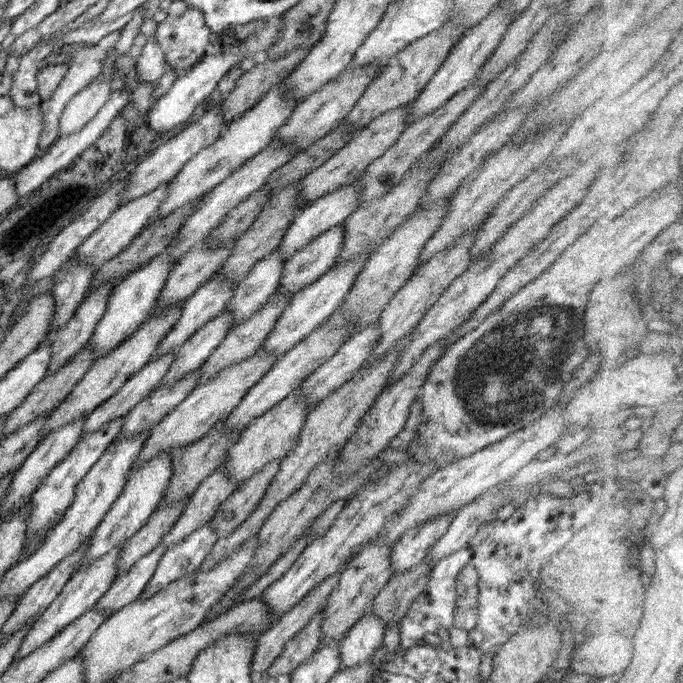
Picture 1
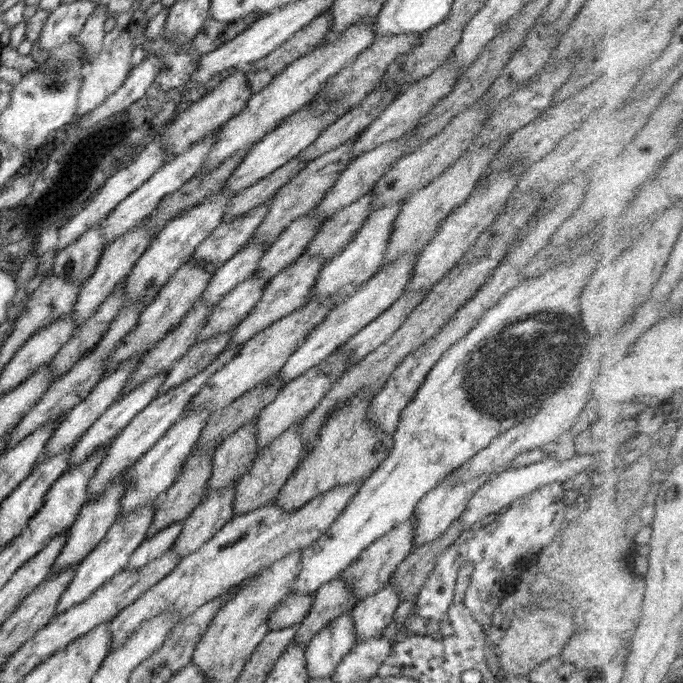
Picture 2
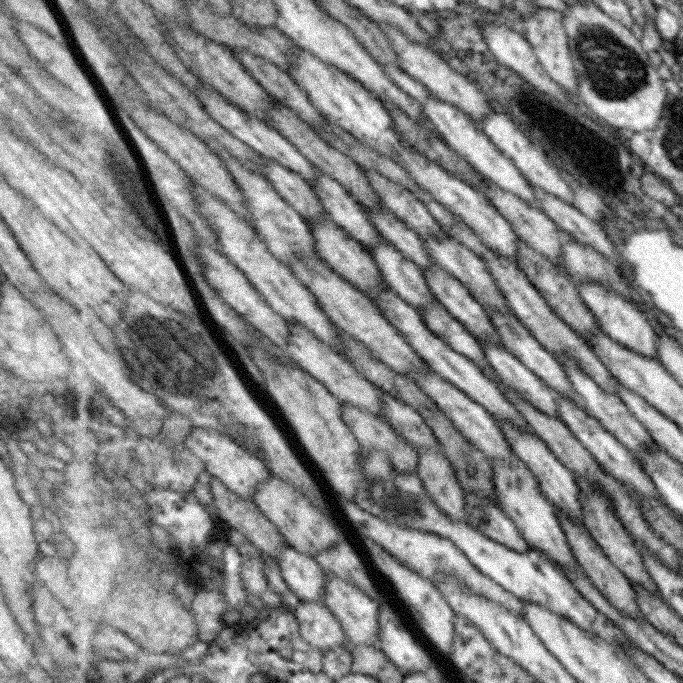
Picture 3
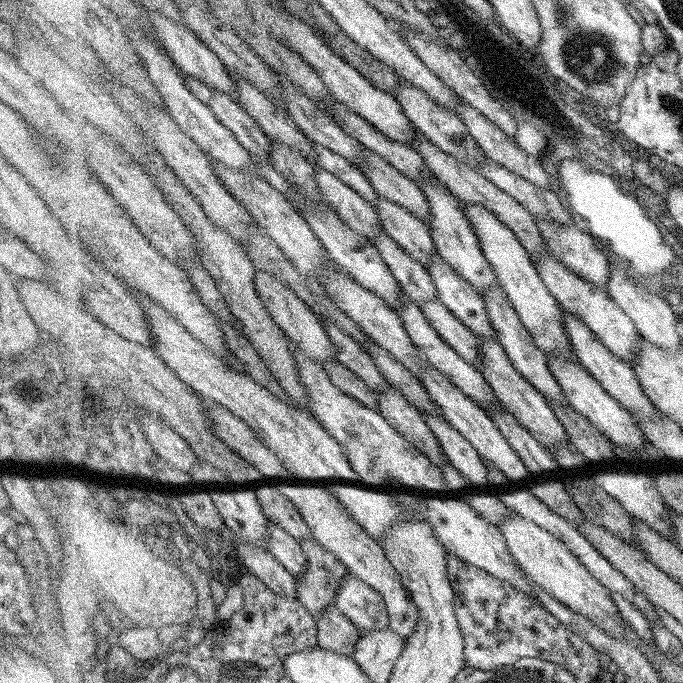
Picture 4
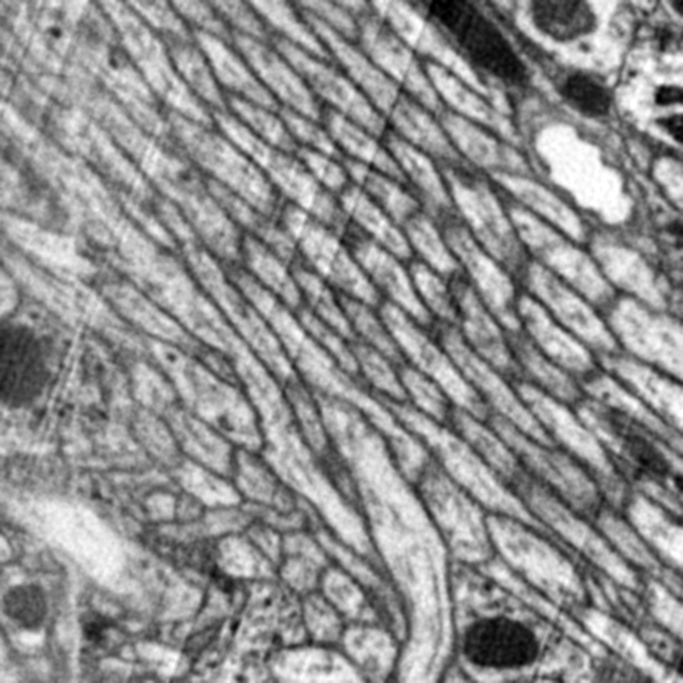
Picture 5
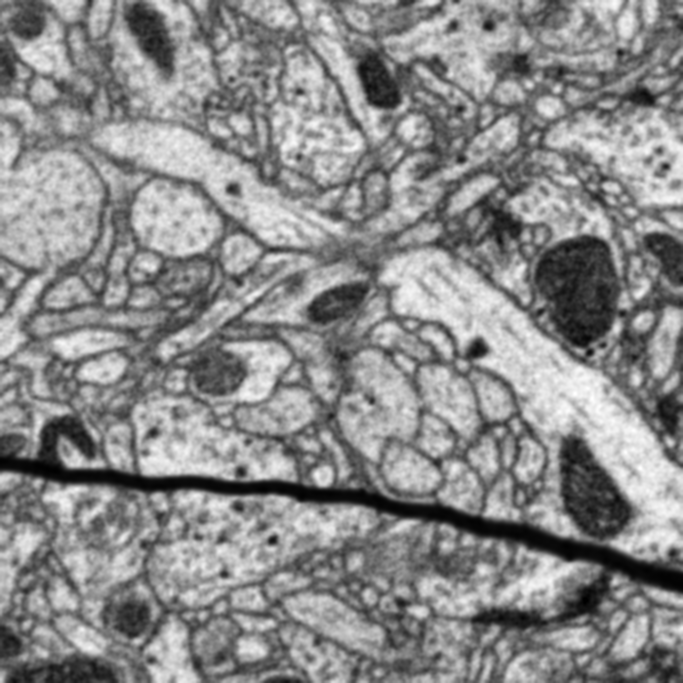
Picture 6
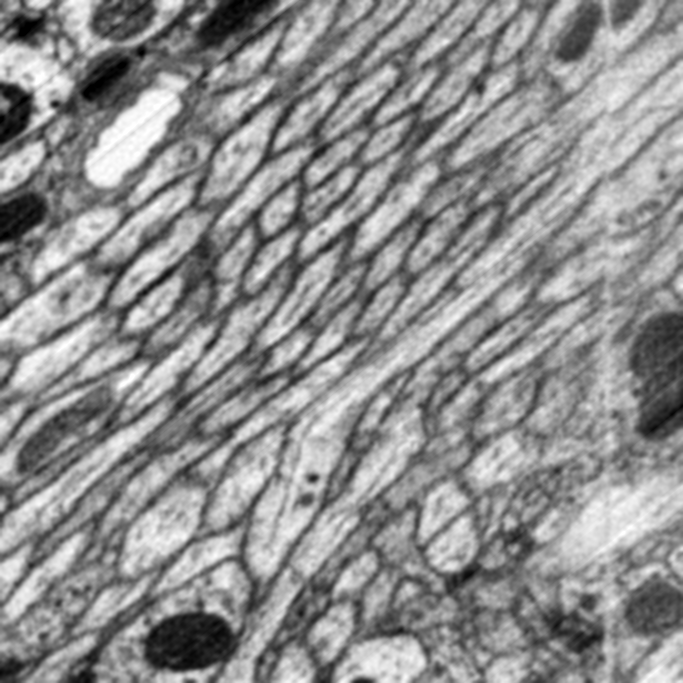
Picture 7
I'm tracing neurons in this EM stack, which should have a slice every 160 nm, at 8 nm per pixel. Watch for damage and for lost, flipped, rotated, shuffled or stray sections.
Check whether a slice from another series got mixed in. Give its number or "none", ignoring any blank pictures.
6

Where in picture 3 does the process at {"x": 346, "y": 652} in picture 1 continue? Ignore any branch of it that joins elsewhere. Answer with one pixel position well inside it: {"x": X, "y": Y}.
{"x": 303, "y": 577}

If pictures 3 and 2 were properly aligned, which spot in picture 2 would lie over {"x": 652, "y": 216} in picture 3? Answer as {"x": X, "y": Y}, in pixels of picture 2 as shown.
{"x": 25, "y": 213}

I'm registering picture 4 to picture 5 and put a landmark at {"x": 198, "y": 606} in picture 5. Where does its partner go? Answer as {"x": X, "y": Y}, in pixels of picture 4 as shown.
{"x": 198, "y": 595}

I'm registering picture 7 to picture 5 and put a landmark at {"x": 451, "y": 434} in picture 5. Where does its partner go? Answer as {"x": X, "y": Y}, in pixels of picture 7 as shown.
{"x": 231, "y": 434}

